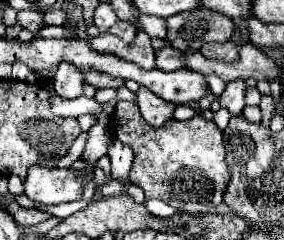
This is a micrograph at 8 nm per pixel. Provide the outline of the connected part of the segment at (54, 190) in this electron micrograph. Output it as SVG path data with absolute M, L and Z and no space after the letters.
M32 166L28 178L24 180L24 192L30 200L40 204L60 204L74 202L82 198L84 188L92 182L92 172L74 168L42 168Z

